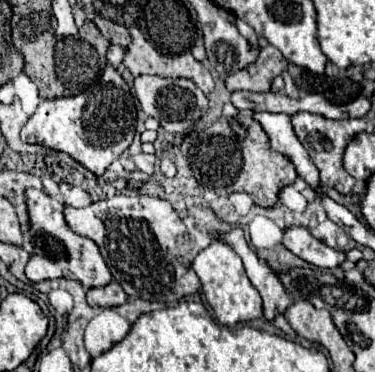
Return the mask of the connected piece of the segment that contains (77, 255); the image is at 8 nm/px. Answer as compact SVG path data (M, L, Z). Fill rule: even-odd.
M36 189L26 191L26 201L28 201L28 213L30 213L30 233L34 237L34 243L32 243L34 253L26 265L26 277L30 281L66 277L66 279L78 279L86 289L104 287L112 281L112 273L108 265L104 263L98 245L92 239L80 237L68 229L62 215L60 201Z

